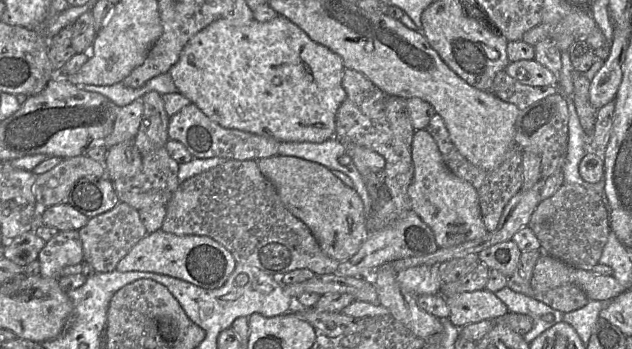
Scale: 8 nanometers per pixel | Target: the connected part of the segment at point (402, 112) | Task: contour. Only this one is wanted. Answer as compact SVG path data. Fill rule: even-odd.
M345 68L342 86L347 95L336 113L336 131L334 138L346 147L346 152L350 146L363 146L376 151L385 159L383 169L374 172L371 171L363 177L371 199L371 211L366 219L368 235L369 231L377 231L390 226L411 209L409 208L408 187L414 174L411 151L415 129L411 124L406 99L382 91L362 73Z

